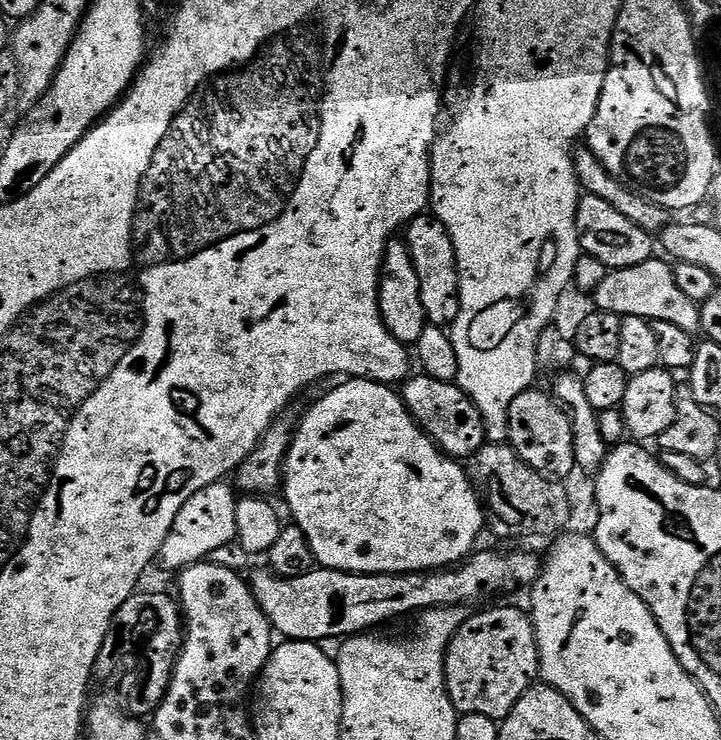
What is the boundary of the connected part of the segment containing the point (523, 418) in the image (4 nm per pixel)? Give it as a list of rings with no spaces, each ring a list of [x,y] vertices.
[[[533,386],[510,402],[507,443],[518,454],[518,458],[522,458],[522,462],[529,464],[535,472],[553,478],[565,478],[577,471],[572,418],[547,391],[539,392],[538,389]]]

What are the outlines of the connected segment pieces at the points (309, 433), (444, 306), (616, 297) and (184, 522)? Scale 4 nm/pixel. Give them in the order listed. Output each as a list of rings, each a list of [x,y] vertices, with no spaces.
[[[348,378],[337,384],[340,385],[330,389],[301,418],[300,425],[298,423],[295,425],[292,445],[289,446],[288,456],[284,460],[282,477],[284,500],[292,511],[291,523],[299,526],[302,534],[306,534],[317,565],[321,568],[332,568],[335,572],[354,572],[357,576],[377,576],[403,572],[439,572],[464,563],[477,547],[476,539],[484,528],[484,516],[486,517],[482,497],[476,485],[473,484],[472,477],[466,471],[465,465],[453,460],[450,456],[445,456],[440,451],[440,447],[420,429],[414,417],[408,413],[403,395],[395,387],[363,378]]]
[[[431,214],[416,216],[406,226],[406,243],[414,270],[418,270],[418,290],[422,290],[422,310],[425,321],[447,329],[460,313],[460,275],[454,258],[454,242],[438,217]]]
[[[651,258],[629,268],[611,269],[608,276],[602,278],[602,286],[596,288],[595,307],[601,312],[618,314],[622,318],[637,316],[649,322],[674,322],[674,326],[682,326],[682,330],[699,333],[700,305],[682,294],[682,286],[678,286],[673,265],[667,259],[659,259]]]
[[[227,481],[212,483],[204,487],[186,502],[174,520],[166,542],[157,559],[158,564],[173,574],[178,574],[189,566],[209,559],[210,554],[232,544],[237,534],[237,493]]]

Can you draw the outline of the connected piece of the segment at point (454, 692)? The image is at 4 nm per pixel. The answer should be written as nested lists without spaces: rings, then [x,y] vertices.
[[[488,608],[485,612],[469,615],[468,620],[454,634],[448,652],[444,656],[444,677],[450,698],[457,713],[469,716],[482,714],[486,718],[502,722],[514,710],[518,698],[537,683],[540,675],[540,655],[532,617],[520,608]]]

